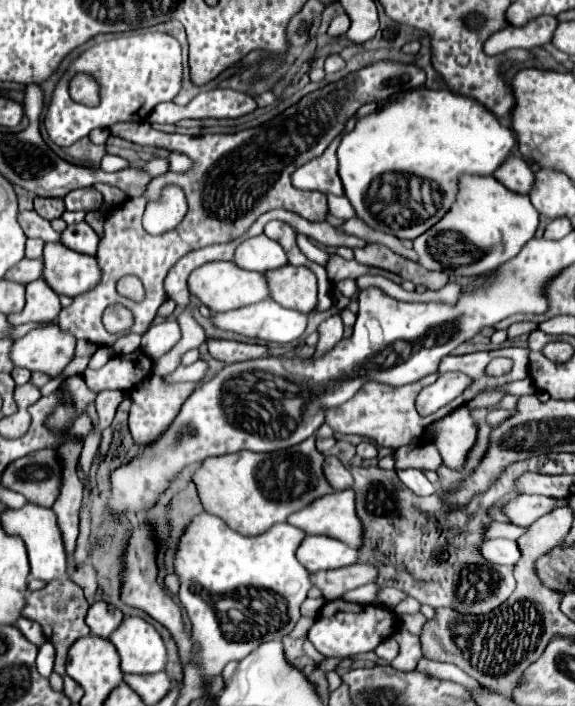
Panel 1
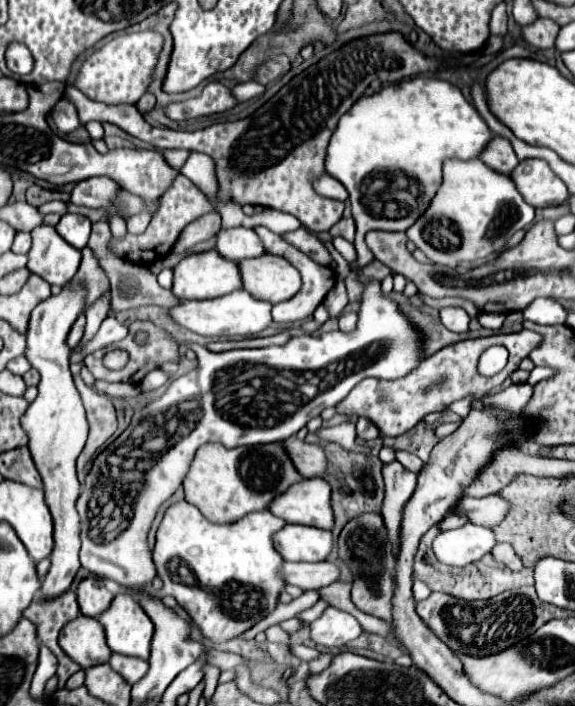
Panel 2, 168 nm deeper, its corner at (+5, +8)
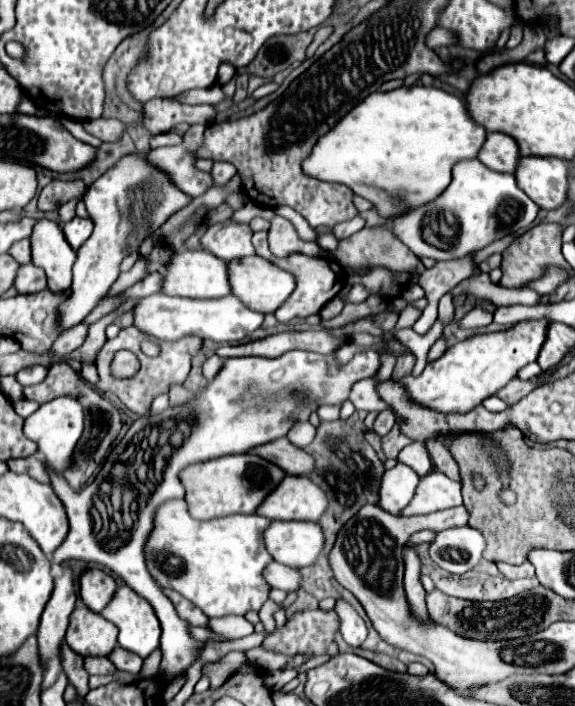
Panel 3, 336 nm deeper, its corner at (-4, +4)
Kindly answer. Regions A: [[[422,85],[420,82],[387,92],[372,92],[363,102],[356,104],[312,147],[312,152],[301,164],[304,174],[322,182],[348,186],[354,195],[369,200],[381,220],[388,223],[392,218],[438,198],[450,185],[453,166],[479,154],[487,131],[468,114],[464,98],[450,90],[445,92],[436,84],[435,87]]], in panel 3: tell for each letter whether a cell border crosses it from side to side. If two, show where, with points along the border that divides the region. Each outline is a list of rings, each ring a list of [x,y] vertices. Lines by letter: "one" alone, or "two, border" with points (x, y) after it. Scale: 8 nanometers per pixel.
A: one

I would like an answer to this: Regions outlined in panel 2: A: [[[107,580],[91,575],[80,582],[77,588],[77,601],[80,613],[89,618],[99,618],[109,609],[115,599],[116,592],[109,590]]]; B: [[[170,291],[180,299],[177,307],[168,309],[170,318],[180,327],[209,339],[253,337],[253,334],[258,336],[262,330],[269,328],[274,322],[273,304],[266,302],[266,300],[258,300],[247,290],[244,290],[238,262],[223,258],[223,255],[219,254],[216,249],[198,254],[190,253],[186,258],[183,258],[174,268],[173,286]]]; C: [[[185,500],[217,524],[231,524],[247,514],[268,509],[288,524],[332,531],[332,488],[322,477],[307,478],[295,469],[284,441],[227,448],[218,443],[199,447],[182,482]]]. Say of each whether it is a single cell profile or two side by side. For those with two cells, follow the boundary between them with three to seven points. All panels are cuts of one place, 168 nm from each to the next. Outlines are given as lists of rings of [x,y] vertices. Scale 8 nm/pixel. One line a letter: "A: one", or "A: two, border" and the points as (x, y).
A: one
B: two, border (243, 289), (233, 290), (230, 293), (210, 299), (183, 299), (180, 301)
C: two, border (303, 479), (295, 482), (281, 493), (268, 508)

